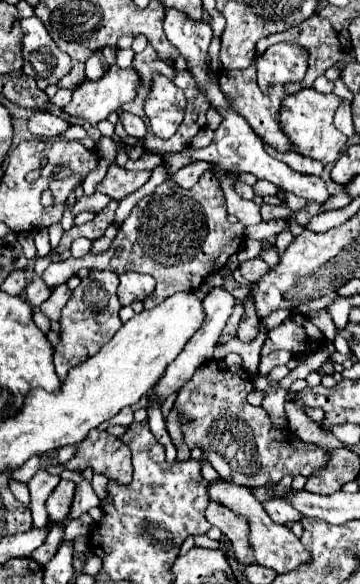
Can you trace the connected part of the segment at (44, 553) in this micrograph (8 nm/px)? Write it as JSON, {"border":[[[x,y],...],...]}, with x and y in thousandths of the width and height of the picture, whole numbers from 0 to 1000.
{"border":[[[167,904],[161,908],[161,914],[150,914],[150,918],[139,918],[111,938],[100,938],[89,949],[83,949],[83,955],[89,959],[100,959],[111,969],[122,969],[150,949],[156,949],[156,935],[161,935],[161,928],[172,925],[172,914],[178,914],[178,908]]]}

